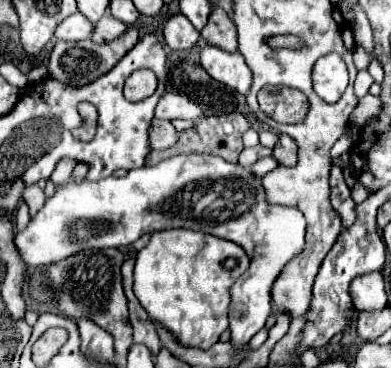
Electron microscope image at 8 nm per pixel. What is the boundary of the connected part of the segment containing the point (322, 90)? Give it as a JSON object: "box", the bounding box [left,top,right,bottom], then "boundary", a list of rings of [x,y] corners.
{"box":[313,53,347,103],"boundary":[[[337,53],[323,55],[313,65],[313,89],[327,103],[341,99],[347,89],[347,79],[345,61]]]}

